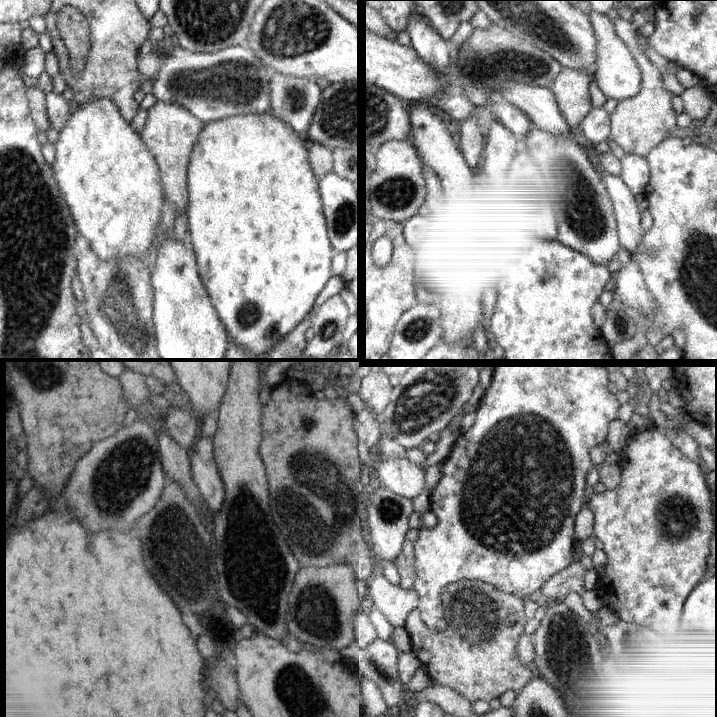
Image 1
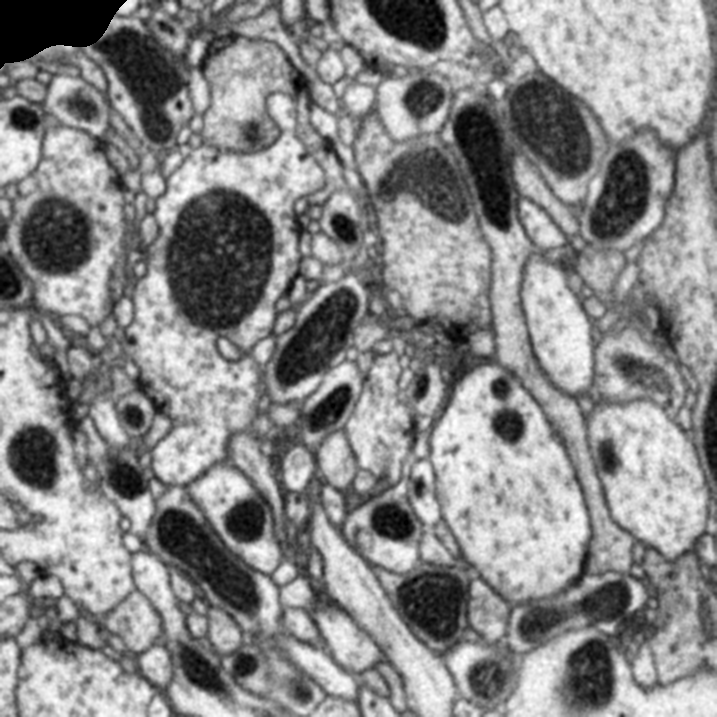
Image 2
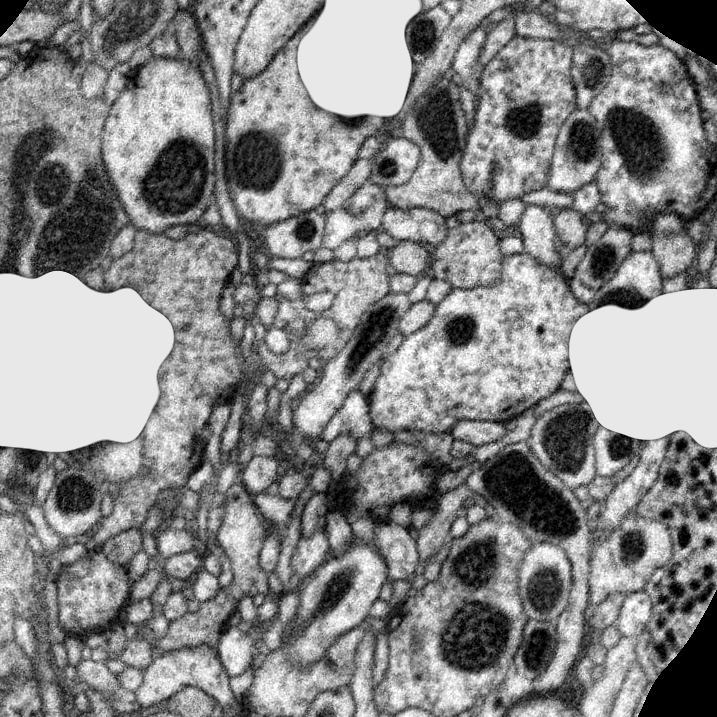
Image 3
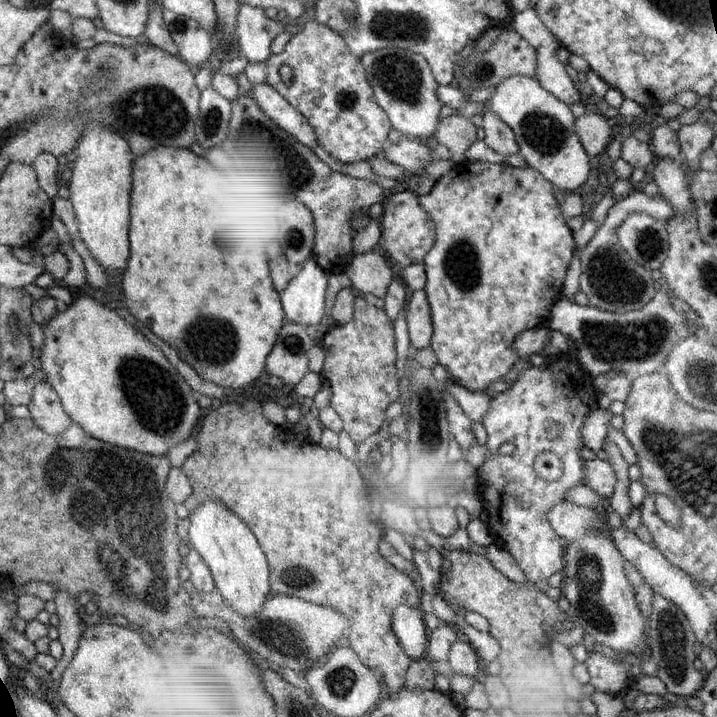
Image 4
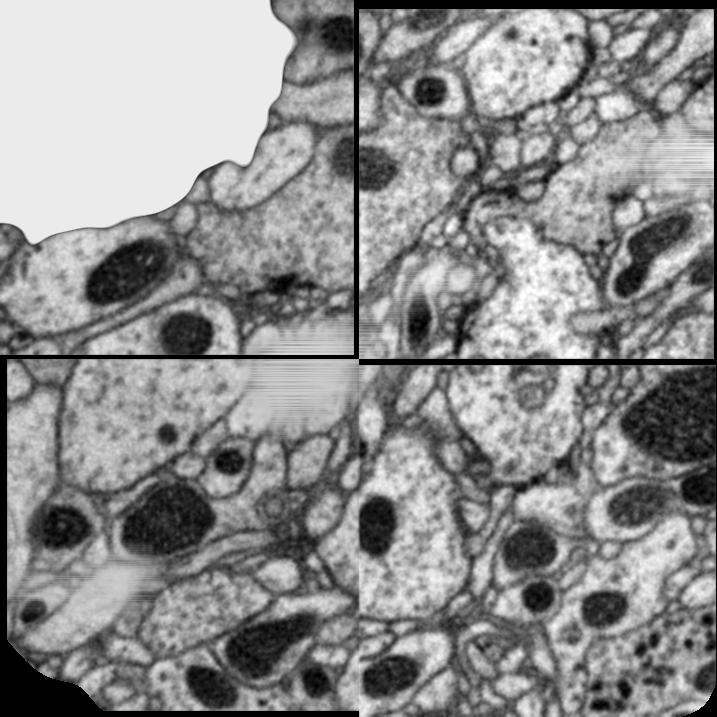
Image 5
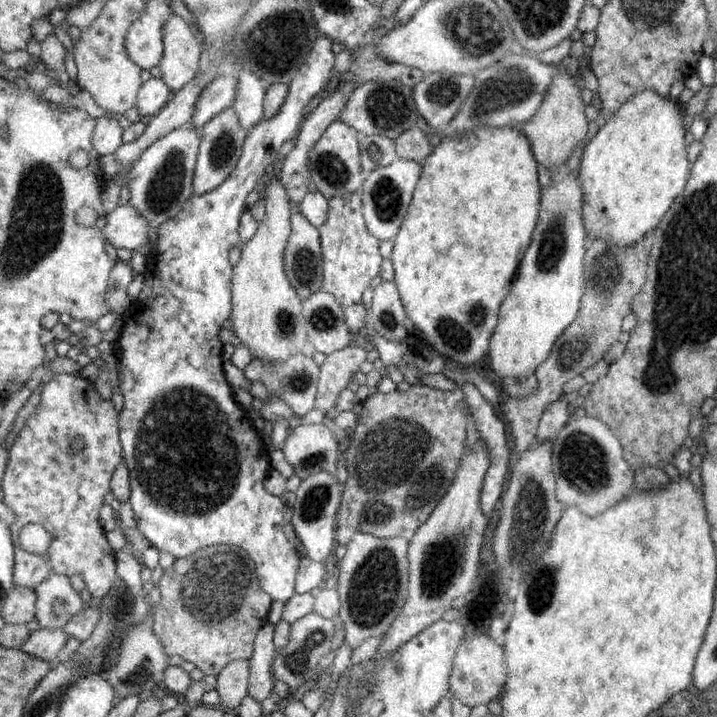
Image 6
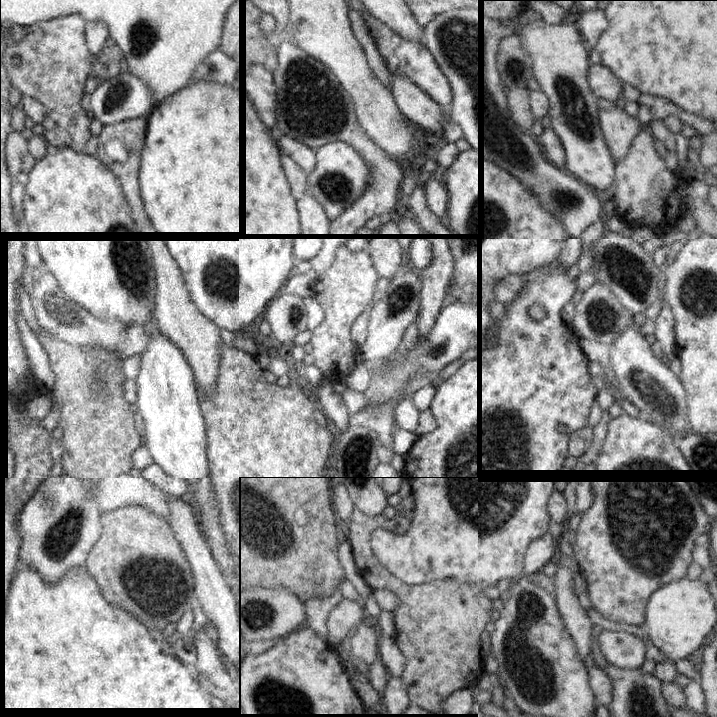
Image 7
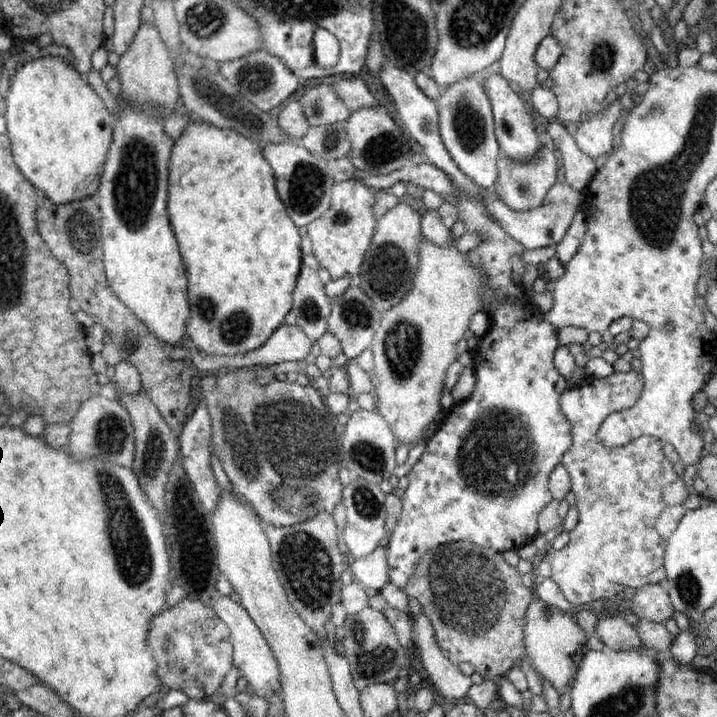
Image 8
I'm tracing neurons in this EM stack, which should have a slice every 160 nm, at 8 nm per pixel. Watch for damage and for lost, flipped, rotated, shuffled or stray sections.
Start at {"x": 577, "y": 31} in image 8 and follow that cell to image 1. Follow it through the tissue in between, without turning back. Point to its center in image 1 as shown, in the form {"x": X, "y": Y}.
{"x": 639, "y": 125}

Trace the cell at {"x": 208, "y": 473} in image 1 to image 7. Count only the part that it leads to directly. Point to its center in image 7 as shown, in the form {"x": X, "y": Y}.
{"x": 153, "y": 477}

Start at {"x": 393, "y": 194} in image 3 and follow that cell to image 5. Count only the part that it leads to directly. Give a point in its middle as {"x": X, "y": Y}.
{"x": 175, "y": 519}

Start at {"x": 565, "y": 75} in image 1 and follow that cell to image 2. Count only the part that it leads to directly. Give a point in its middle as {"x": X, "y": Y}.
{"x": 226, "y": 635}

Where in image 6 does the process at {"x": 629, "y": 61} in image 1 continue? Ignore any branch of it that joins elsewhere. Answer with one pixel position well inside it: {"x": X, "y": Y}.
{"x": 142, "y": 43}

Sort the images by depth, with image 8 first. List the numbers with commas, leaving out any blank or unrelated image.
8, 6, 1, 2, 7, 5, 4, 3

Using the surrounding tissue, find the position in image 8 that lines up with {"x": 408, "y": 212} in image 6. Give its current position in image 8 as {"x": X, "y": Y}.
{"x": 291, "y": 202}

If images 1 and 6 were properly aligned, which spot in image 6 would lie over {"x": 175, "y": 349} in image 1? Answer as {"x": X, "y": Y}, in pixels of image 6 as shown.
{"x": 540, "y": 353}

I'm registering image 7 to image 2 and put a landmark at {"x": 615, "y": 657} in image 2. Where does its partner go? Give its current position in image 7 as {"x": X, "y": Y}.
{"x": 129, "y": 32}

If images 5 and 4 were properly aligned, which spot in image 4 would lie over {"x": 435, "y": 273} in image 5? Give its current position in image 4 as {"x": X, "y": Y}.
{"x": 419, "y": 509}

